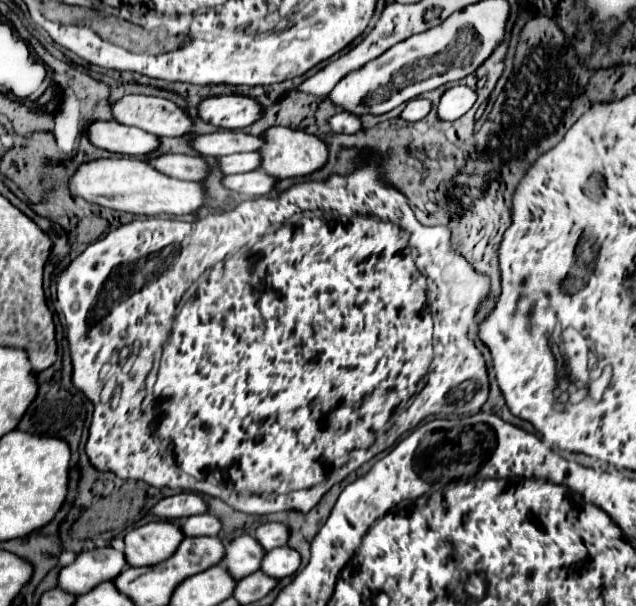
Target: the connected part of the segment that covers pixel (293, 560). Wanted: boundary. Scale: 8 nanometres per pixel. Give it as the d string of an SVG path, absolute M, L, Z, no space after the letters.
M282 546L264 554L260 570L270 578L280 580L292 576L298 570L298 566L300 566L300 554L288 546Z

